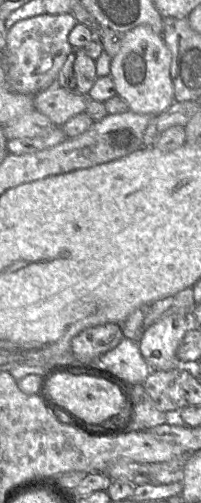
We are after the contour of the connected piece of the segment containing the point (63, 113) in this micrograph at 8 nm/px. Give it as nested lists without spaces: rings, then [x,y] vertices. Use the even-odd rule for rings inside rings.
[[[54,83],[34,97],[36,110],[48,116],[57,126],[62,126],[77,114],[86,111],[89,98],[72,93]]]

